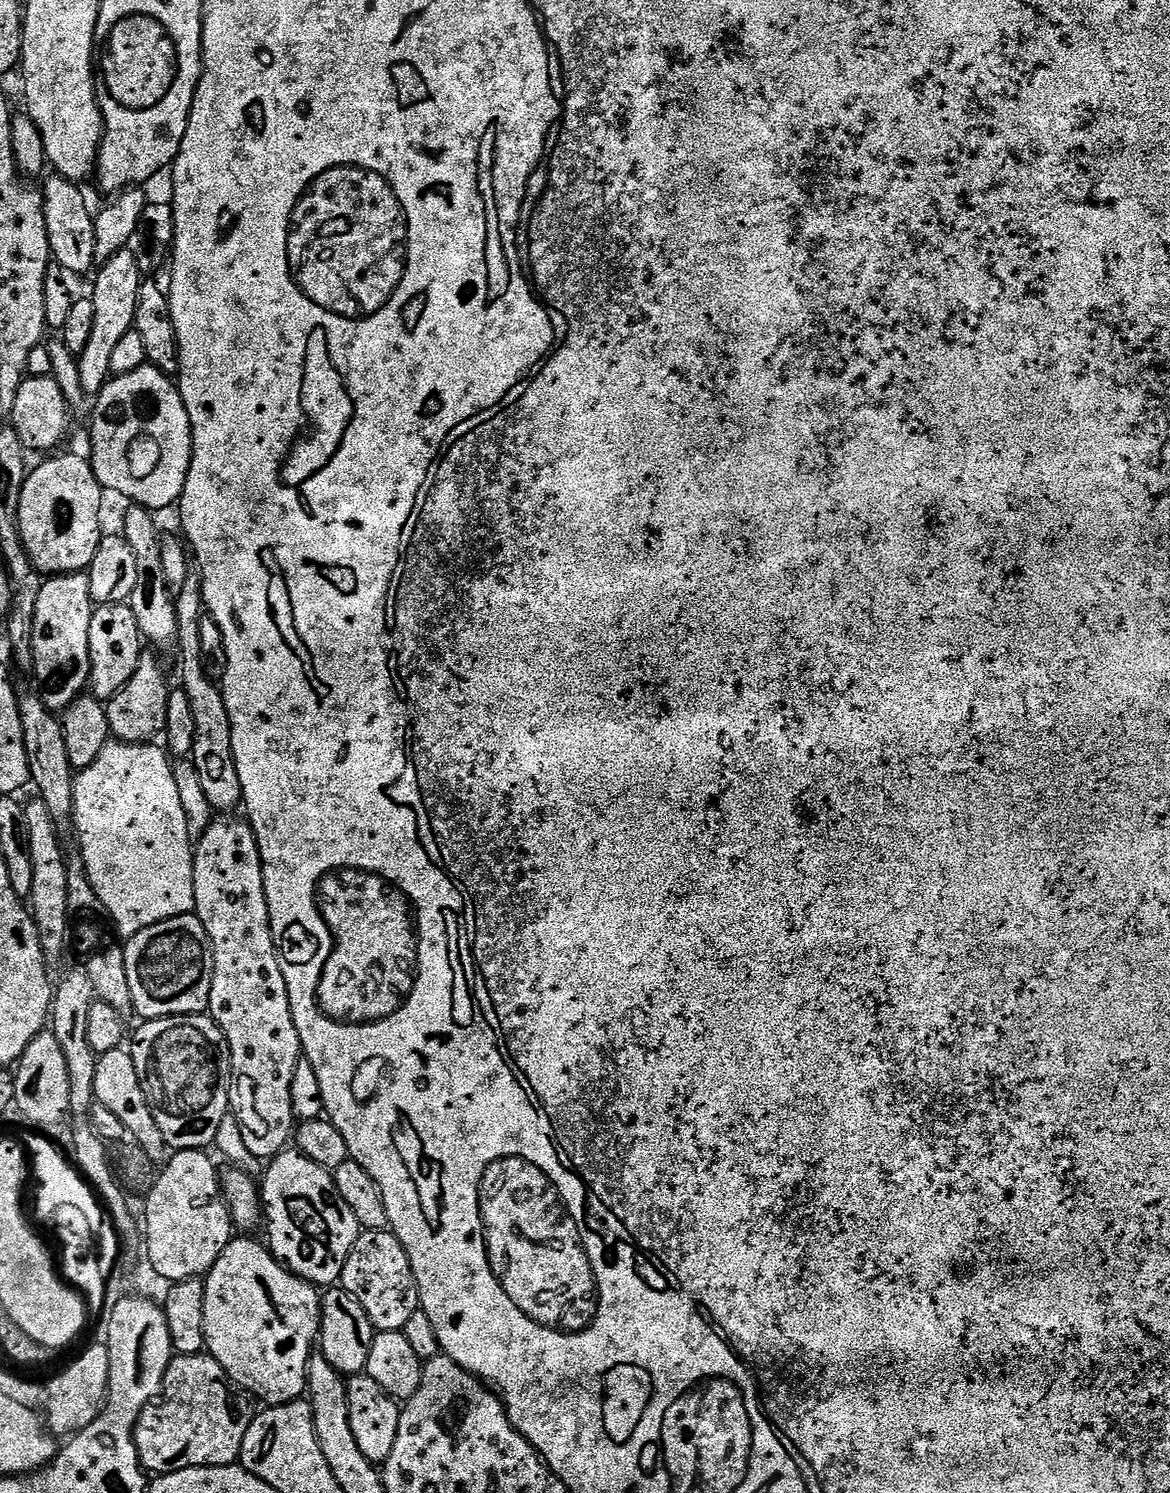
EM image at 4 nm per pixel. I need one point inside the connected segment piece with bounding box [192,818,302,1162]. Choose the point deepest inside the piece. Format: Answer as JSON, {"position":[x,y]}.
{"position":[249,1002]}

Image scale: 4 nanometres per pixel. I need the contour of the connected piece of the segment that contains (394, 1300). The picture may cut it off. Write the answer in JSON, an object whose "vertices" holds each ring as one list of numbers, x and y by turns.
{"vertices":[[391,1230,361,1231,346,1258,339,1283,351,1296,358,1298,377,1332,403,1332,406,1321,421,1311,420,1291,410,1258,406,1250,402,1250,402,1242,398,1242]]}

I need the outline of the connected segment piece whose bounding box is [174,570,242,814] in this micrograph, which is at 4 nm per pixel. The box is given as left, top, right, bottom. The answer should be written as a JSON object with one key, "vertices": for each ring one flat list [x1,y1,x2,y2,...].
{"vertices":[[189,571,182,590,175,595,177,614,177,634,175,643,180,644,180,680,179,687,184,689,186,698,190,698,190,707,194,713,194,746,191,761,198,778,202,782,202,791,206,802,220,814,228,814,231,808,239,809,242,804,242,786,238,782,238,770,234,766,234,750,230,738,230,714,226,714,226,702,221,685,209,676,202,662,202,641,199,639,202,618,206,614,202,578,199,571]]}

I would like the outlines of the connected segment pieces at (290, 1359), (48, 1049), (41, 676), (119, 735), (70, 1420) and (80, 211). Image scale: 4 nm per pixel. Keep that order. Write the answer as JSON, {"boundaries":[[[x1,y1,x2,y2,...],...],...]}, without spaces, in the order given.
{"boundaries":[[[244,1234,241,1238,233,1238,226,1246,226,1250,222,1250,222,1254,218,1258,218,1262,214,1262,214,1266,208,1272,204,1280,204,1289,206,1290,206,1338,204,1346,207,1355,212,1356,218,1362,218,1366,222,1366,222,1370,226,1370,229,1381,237,1389,245,1388,252,1396,257,1396,261,1400,261,1405,271,1406,274,1404,289,1404,291,1400,301,1399,305,1395,308,1386,308,1363,314,1351,314,1345,317,1343,320,1335,320,1310,322,1307,322,1296,318,1291,317,1285,303,1280,300,1276,296,1276,280,1263,275,1256,272,1255,272,1249,267,1243,251,1240,251,1235]],[[50,1030,39,1032,30,1046,20,1055,14,1068,16,1077,15,1111,20,1111,32,1124,56,1124,69,1115,70,1074,66,1070,66,1057,58,1038]],[[87,571,65,572,47,577,38,590,38,607,34,610,34,630,32,631,32,649,34,650,34,666,31,675,36,676,35,691,40,693,42,702,51,712,60,714,72,705,80,696,85,695,90,684,90,622,94,611,94,603,90,594,90,582]],[[141,651,138,670,134,670,134,678,130,678,130,682,126,682,126,686,122,686,122,690,118,690,118,694,114,694,114,698,107,701,108,721,112,736,122,744,151,744,157,738,163,737,166,732,166,706,169,691,170,683,168,684,168,676,164,673,163,662,152,652]],[[103,1343,90,1345,65,1372,58,1373,48,1384,48,1416,46,1412,46,1427,48,1431,57,1437,68,1438,80,1432,86,1426,90,1426,90,1422,97,1420,108,1394,109,1374,110,1358,108,1357,107,1347]],[[57,174,49,175,49,180,42,185,44,194,44,217,46,218,46,234,50,242,52,260,60,264,73,277,83,272,91,273,97,267,94,258,94,230,96,222,93,213,88,213,88,200,79,183,67,180]]]}

